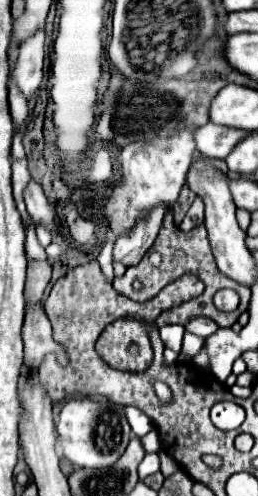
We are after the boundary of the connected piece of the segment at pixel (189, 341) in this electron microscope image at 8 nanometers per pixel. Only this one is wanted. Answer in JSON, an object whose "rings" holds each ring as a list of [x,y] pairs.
{"rings":[[[187,331],[187,333],[185,333],[185,339],[183,339],[183,349],[181,349],[181,351],[189,353],[189,357],[195,357],[197,351],[203,347],[203,343],[205,343],[203,337],[199,337],[199,335]]]}

